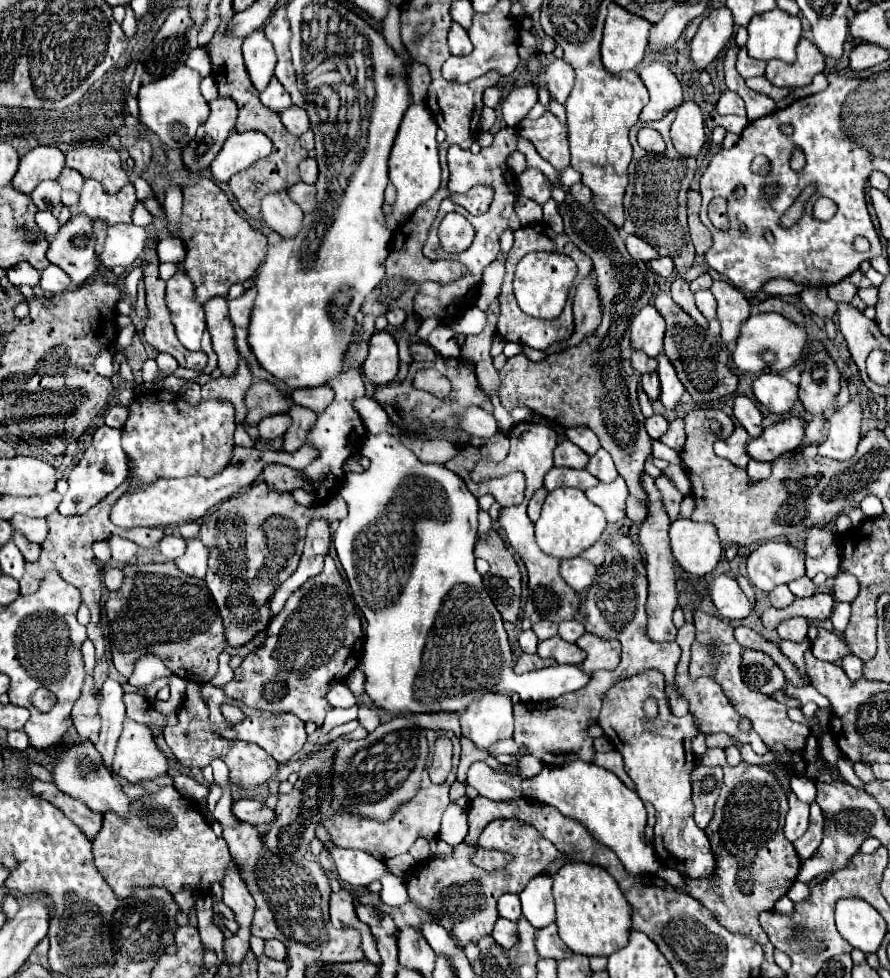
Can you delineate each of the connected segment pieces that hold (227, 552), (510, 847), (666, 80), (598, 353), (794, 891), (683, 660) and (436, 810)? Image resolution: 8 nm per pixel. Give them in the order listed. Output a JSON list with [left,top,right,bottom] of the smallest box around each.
[[200,483,348,647],[358,819,560,947],[638,63,682,123],[500,183,656,503],[788,881,810,903],[674,625,768,755],[324,733,460,859]]

